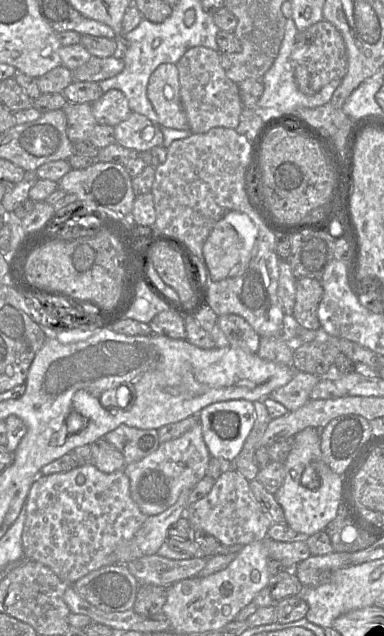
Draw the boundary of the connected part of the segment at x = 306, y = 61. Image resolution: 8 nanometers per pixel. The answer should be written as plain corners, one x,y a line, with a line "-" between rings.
322,20
297,33
291,53
291,63
297,88
305,95
314,95
335,79
347,73
347,50
341,33
329,21

